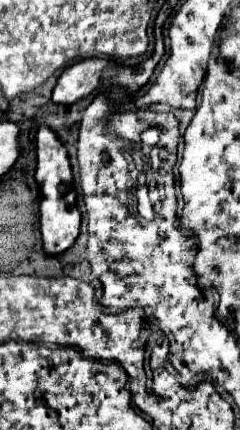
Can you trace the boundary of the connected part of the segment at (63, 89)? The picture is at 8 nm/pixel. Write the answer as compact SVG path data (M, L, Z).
M101 58L75 62L59 76L51 100L55 104L73 104L89 96L95 88L99 88L105 66L107 66L107 60L101 60Z

